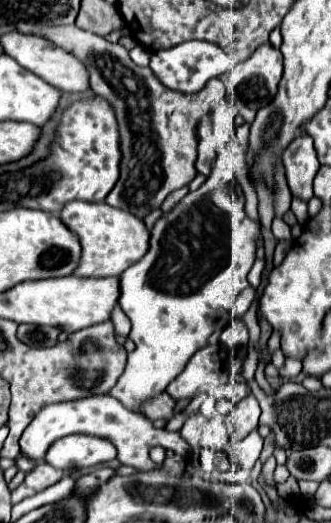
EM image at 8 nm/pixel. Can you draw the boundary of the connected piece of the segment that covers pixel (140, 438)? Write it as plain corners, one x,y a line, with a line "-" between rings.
112,395
84,397
80,401
64,401
64,403
56,403
56,405
46,405
44,409
40,409
40,413
36,413
32,423
22,433
20,447
22,447
22,453
30,459
44,459
48,447
56,439
74,435
74,433
86,433
86,435
110,439
118,447
120,463
132,465
143,472
161,468
161,465
150,461
150,457
148,457
148,451
154,445
160,445
164,449
174,449
174,451
190,449
190,445
176,431
156,429
148,417
132,413
130,409
124,409
124,405
120,405
120,401
116,401

